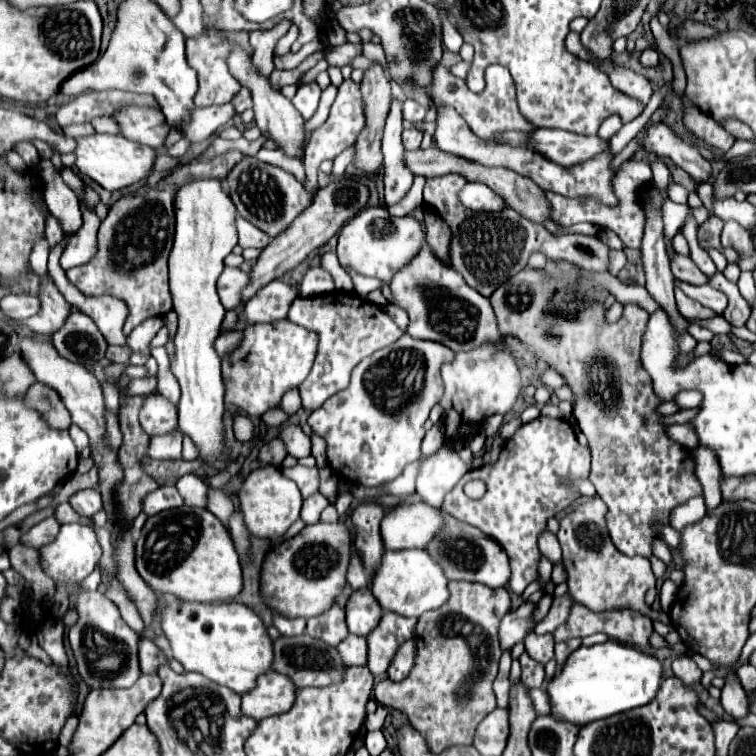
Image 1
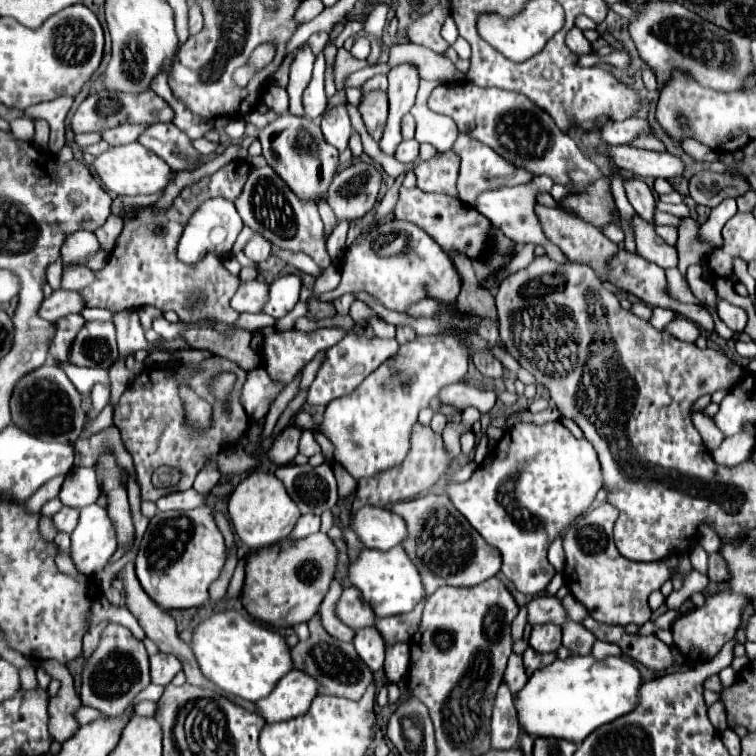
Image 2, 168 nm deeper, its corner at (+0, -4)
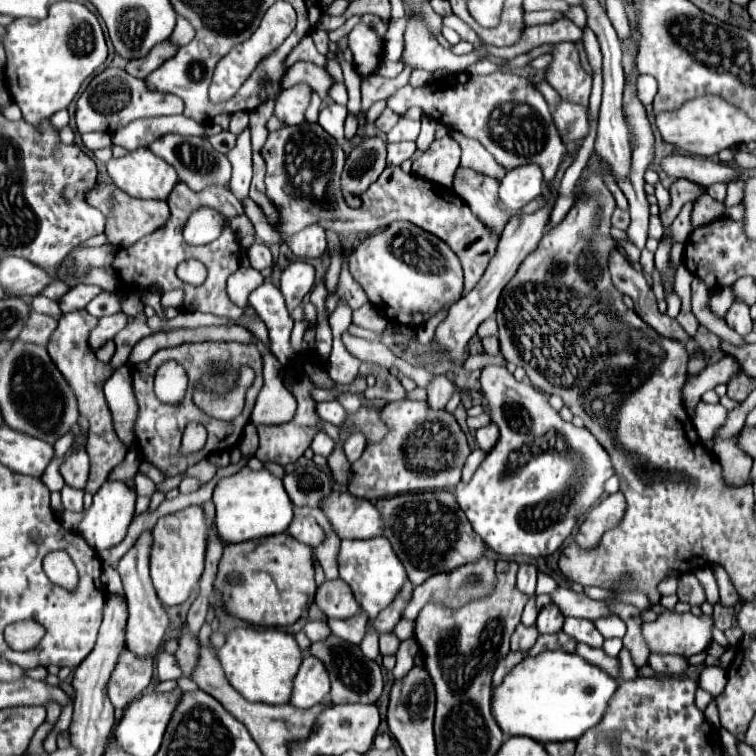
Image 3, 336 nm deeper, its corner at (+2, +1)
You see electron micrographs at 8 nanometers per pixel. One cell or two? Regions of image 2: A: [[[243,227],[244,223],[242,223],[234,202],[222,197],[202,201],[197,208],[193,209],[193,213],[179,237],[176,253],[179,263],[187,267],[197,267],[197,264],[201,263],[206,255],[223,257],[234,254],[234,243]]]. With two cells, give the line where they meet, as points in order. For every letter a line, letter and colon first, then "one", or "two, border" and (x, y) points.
A: one

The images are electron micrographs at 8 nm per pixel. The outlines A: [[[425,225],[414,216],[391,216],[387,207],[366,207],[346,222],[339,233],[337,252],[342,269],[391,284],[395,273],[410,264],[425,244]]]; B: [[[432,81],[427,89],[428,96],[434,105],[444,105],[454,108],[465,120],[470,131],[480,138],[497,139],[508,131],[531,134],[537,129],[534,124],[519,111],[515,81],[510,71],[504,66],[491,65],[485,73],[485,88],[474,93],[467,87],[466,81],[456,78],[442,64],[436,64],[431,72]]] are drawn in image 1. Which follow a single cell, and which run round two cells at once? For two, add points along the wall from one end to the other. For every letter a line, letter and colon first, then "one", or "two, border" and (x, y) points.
A: one
B: one

